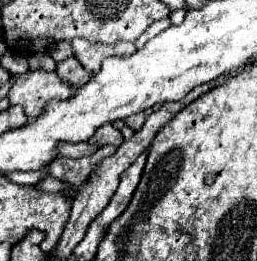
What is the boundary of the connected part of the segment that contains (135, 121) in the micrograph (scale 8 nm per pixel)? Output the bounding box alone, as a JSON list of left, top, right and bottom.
[123,106,161,130]

